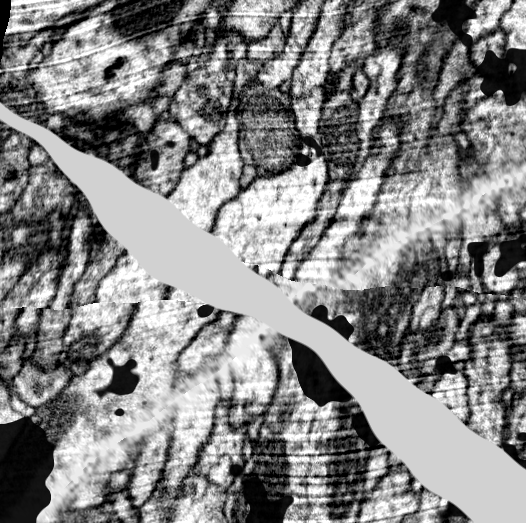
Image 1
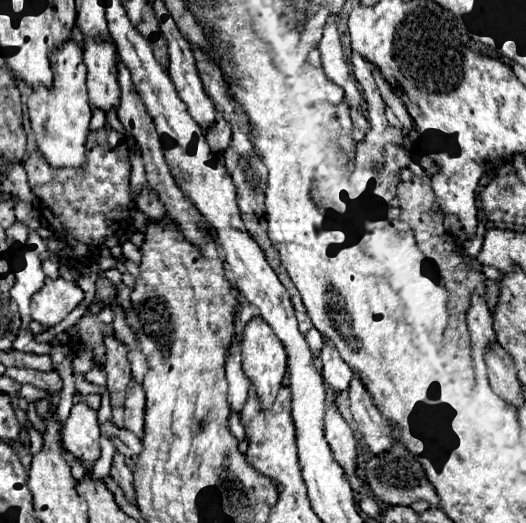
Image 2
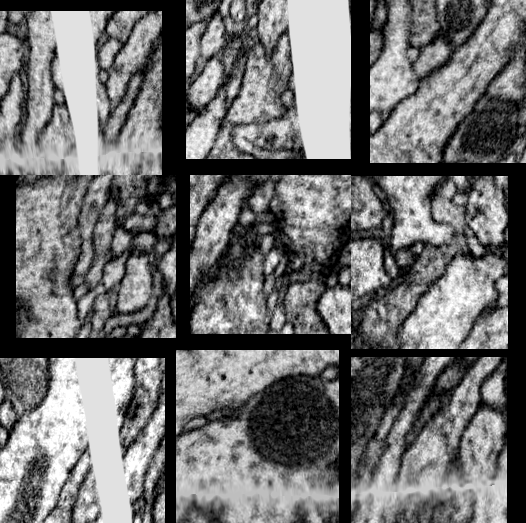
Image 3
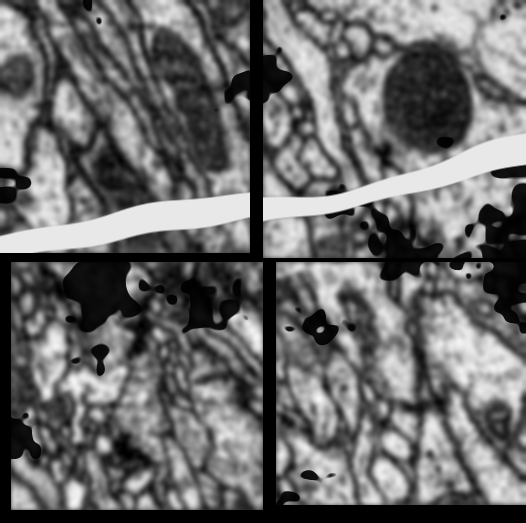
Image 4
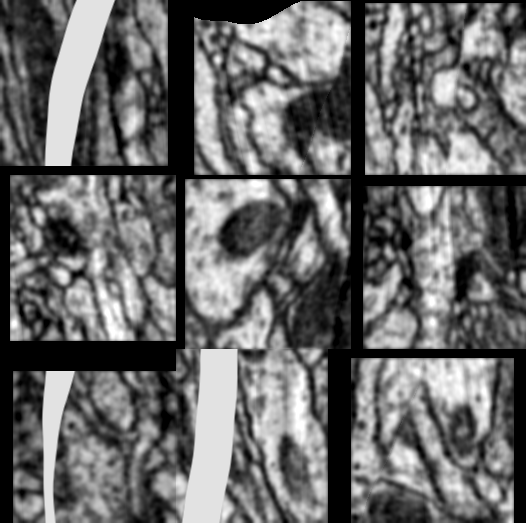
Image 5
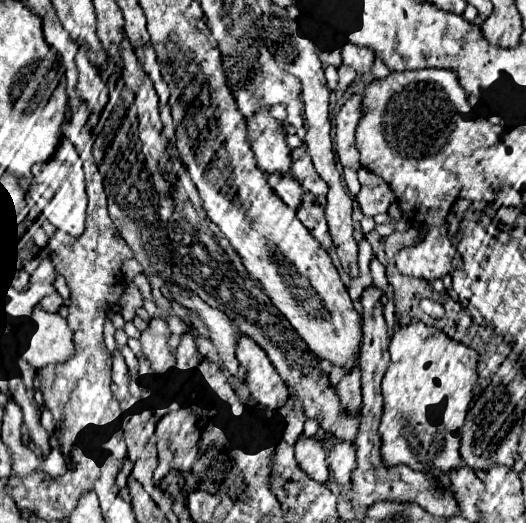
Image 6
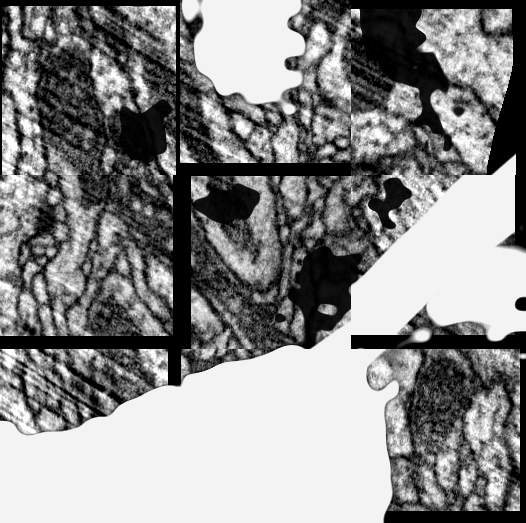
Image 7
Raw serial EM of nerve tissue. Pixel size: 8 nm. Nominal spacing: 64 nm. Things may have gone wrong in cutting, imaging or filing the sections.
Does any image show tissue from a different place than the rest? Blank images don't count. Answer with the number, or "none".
none

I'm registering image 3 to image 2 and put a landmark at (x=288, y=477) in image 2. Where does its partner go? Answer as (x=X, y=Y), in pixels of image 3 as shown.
(x=237, y=128)

